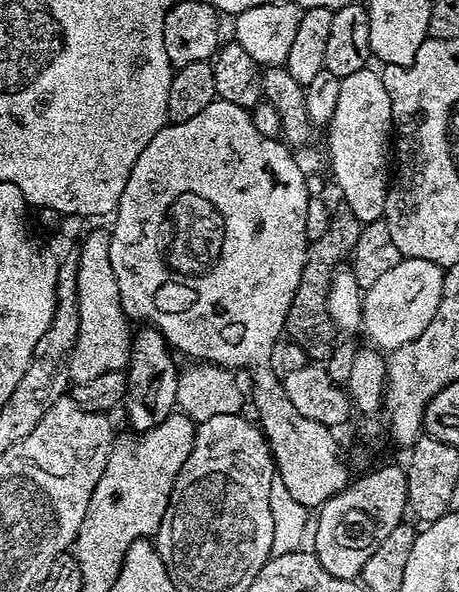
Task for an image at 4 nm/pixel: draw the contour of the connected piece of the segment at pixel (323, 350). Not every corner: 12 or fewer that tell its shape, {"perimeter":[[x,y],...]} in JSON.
{"perimeter":[[332,207],[327,232],[308,243],[287,312],[288,337],[311,360],[330,358],[339,331],[328,312],[338,267],[362,225]]}

